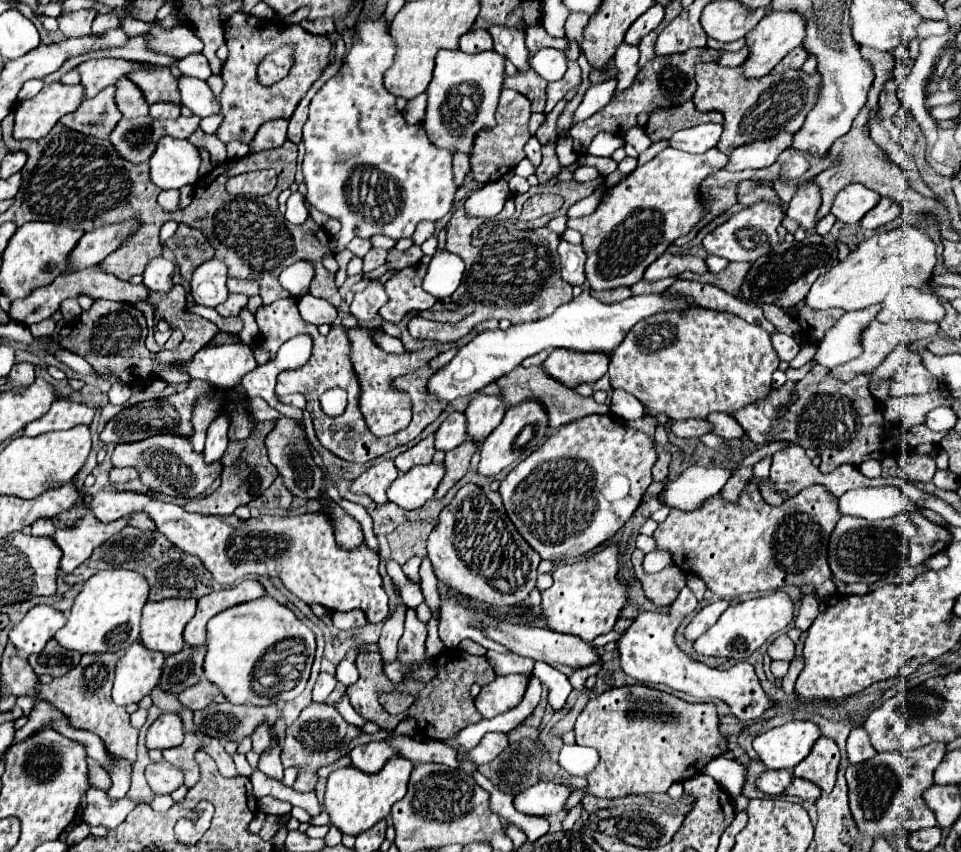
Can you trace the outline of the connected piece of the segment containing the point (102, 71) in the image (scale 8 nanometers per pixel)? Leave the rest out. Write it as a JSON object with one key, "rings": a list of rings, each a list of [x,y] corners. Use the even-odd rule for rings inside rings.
{"rings":[[[103,58],[103,60],[87,60],[79,64],[81,86],[85,98],[93,98],[105,86],[113,86],[121,76],[127,76],[131,70],[139,70],[139,62],[119,60],[119,58]]]}

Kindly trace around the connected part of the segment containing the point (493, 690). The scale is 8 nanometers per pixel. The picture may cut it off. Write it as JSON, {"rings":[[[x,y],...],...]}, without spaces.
{"rings":[[[507,674],[497,676],[491,684],[483,686],[479,698],[475,700],[481,716],[493,718],[515,708],[523,700],[523,694],[527,690],[527,678],[531,678],[531,674]]]}

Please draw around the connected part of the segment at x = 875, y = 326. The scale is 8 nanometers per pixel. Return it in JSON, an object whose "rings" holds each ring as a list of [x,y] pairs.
{"rings":[[[873,320],[863,332],[861,332],[861,346],[863,352],[843,364],[835,370],[829,370],[829,374],[841,382],[853,380],[857,374],[869,374],[875,366],[879,366],[885,356],[899,344],[899,342],[915,342],[921,338],[935,336],[939,330],[939,324],[933,322],[907,322],[907,320],[895,320],[881,324]]]}

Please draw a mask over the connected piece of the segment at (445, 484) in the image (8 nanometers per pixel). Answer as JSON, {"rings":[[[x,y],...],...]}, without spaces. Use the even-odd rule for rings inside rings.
{"rings":[[[465,440],[461,446],[457,446],[455,450],[449,450],[447,456],[445,456],[445,476],[441,480],[441,484],[437,486],[437,492],[435,492],[435,498],[443,498],[447,494],[447,490],[451,486],[455,486],[469,470],[469,462],[471,462],[471,456],[475,454],[477,450],[477,442],[469,442]]]}

